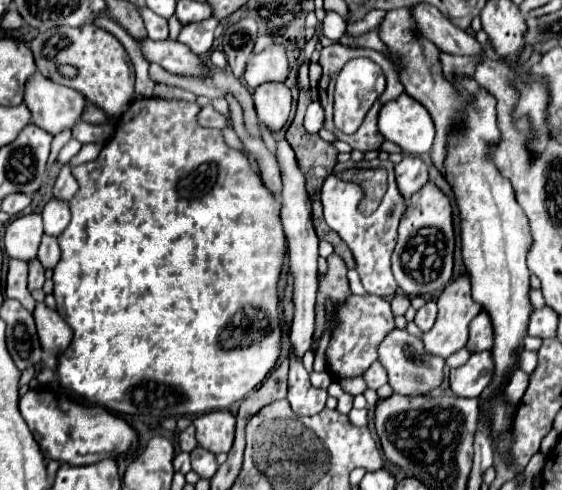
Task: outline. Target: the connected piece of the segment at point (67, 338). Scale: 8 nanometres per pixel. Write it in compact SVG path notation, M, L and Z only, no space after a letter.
M37 303L33 317L37 323L37 335L39 335L41 347L49 355L63 351L71 343L73 331L55 309L49 309L45 303Z

